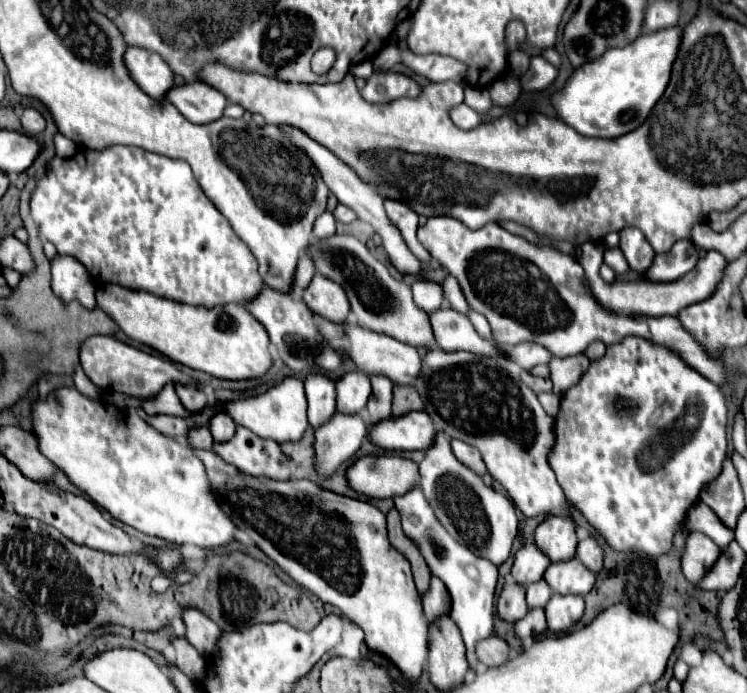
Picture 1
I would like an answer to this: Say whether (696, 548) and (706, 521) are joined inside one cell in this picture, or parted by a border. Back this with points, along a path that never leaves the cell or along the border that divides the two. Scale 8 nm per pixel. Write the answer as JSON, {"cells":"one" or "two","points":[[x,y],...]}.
{"cells":"two","points":[[688,534],[691,534],[692,532],[699,532],[700,534],[707,535],[707,537],[709,537],[709,539],[712,539],[722,550]]}

